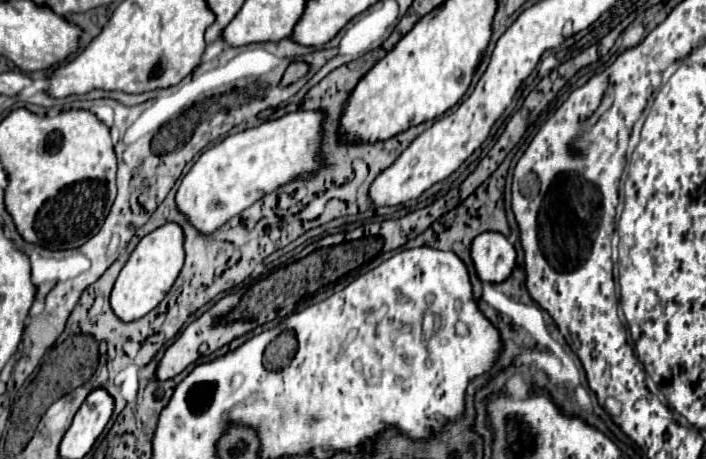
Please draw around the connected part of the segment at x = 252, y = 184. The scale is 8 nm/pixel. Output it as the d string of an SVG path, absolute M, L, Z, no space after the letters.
M292 112L224 138L220 144L206 150L182 178L176 192L178 212L186 216L200 236L210 236L264 194L290 180L314 176L320 152L322 118L322 112Z

